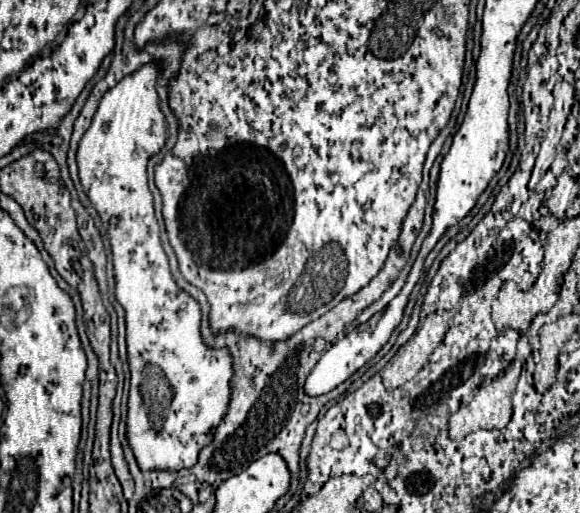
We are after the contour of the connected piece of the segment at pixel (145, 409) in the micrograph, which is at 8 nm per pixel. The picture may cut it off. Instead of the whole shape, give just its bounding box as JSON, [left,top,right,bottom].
[77,61,233,471]

